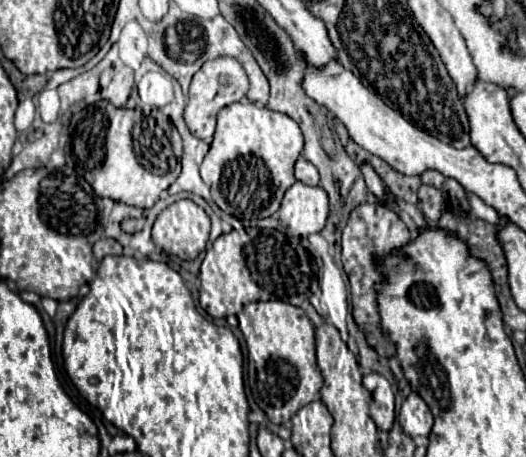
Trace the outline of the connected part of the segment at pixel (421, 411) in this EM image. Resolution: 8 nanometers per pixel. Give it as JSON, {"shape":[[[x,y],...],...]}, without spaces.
{"shape":[[[411,393],[403,401],[401,411],[399,411],[399,423],[401,423],[403,433],[409,437],[417,437],[417,435],[427,437],[429,435],[431,425],[433,425],[433,415],[417,393]]]}

